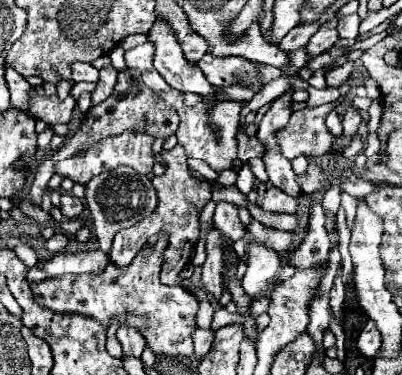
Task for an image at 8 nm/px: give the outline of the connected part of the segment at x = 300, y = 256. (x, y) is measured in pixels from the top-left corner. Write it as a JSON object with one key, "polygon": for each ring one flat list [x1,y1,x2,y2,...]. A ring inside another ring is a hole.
{"polygon":[[312,202,308,236,302,240,300,248,290,254,290,264,294,268,308,268,314,264,324,264,330,250,330,238,326,232,326,216,322,204]]}

